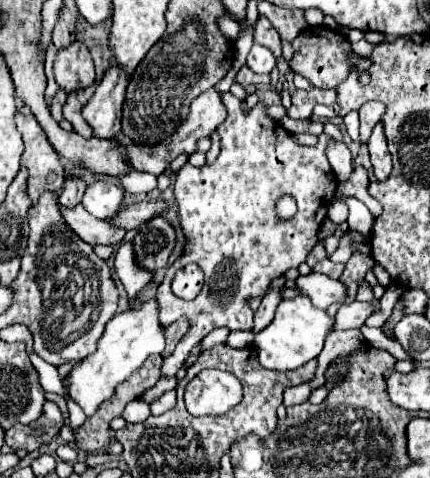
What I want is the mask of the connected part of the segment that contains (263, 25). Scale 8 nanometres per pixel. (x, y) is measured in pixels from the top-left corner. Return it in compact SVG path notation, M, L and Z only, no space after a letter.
M261 16L257 18L253 38L255 38L257 44L265 44L267 48L271 48L275 58L281 58L281 38L279 38L277 30L271 26L271 22L267 18L261 18Z

